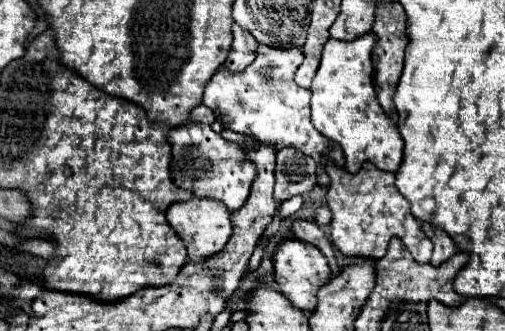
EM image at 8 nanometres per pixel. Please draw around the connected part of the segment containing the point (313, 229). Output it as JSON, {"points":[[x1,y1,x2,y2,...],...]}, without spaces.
{"points":[[292,219,290,221,290,229,294,231,294,235,306,243,312,243,312,245,318,245,318,249,322,249,322,253,326,255,328,263,330,263,330,269,332,273,338,273,338,263,334,259,334,251,332,251,332,245,328,241,328,237,322,233,322,229,312,223,312,221,302,221,302,219]]}

